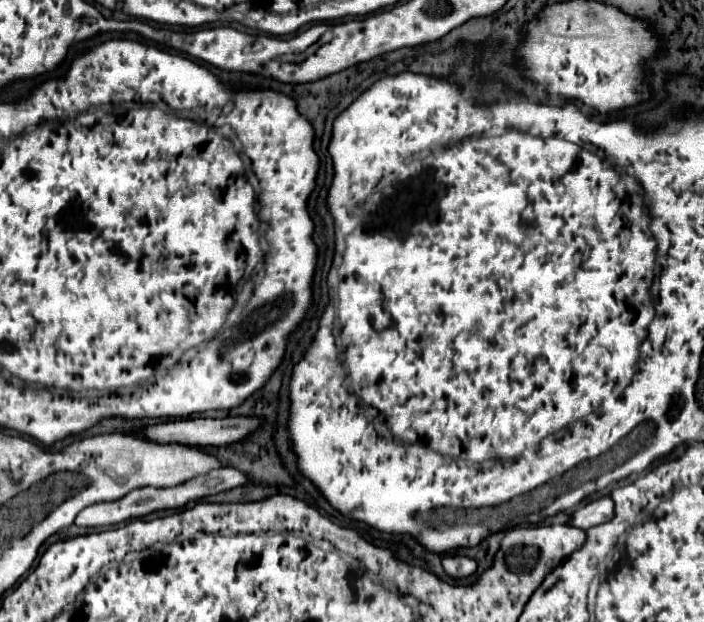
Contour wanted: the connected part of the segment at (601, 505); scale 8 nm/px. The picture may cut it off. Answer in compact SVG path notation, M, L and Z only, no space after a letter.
M601 497L597 501L591 501L587 503L583 509L579 509L573 517L571 517L571 525L579 527L579 529L589 529L589 527L595 527L595 525L601 525L601 523L607 523L615 517L615 505L613 505L613 499L611 497Z

